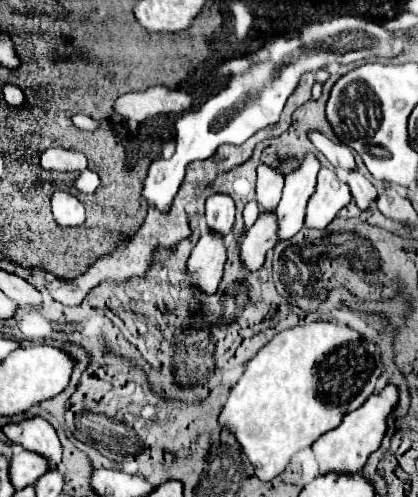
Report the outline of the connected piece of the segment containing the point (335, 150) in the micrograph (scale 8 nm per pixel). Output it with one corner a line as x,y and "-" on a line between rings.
312,131
310,135
310,141
316,145
316,149
320,153
324,153
324,157
334,165
334,167
340,167
344,171
354,171
356,169
356,163
354,163
354,155
348,147
344,145
336,145
332,143
328,137
324,137
322,133
318,131

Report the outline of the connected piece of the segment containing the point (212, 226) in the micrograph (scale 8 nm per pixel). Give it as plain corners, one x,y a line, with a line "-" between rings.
212,195
206,199
206,227
212,233
220,237
232,233
234,213
234,201
228,195

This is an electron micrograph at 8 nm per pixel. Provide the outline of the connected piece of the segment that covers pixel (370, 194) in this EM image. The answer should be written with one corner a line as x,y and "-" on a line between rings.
354,171
354,173
348,173
348,185
350,185
350,191
352,191
352,199
354,203
362,209
362,211
368,211
370,205
376,201
378,197
378,191
374,189
374,185
360,173
360,171

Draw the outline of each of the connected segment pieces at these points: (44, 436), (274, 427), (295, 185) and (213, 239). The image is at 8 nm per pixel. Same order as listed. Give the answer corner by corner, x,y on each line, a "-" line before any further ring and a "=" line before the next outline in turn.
34,417
22,423
10,423
2,431
12,443
22,445
26,451
42,455
48,463
48,471
58,469
62,457
62,445
58,441
54,427
48,421
44,421
42,417
=
306,323
306,325
296,325
292,329
286,329
286,331
280,331
278,335
274,335
246,365
240,381
234,385
234,389
230,391
228,395
228,401
226,405
222,407
222,413
220,413
220,419
218,423
228,429
228,433
234,435
234,439
240,443
240,449
244,451
244,455
248,457
248,461
252,463
254,467
254,475
260,479
260,481
270,481
274,479
278,473
284,471
284,467
288,465
290,457
300,451
302,447
310,447
322,433
330,431
330,429
336,429
340,423
342,423
342,417
354,409
358,409
362,405
362,401
366,401
366,397
370,397
370,393
374,391
374,385
380,377
380,355
378,355
378,349
372,341
364,339
358,331
350,329
350,327
344,327
344,325
338,325
338,323
=
306,155
302,165
294,173
286,175
282,201
278,203
278,209
276,209
278,243
292,239
302,229
304,209
306,209
310,195
314,193
318,171
320,171
318,159
314,155
=
204,231
198,245
188,259
188,285
202,295
214,295
222,279
222,269
226,263
224,239

